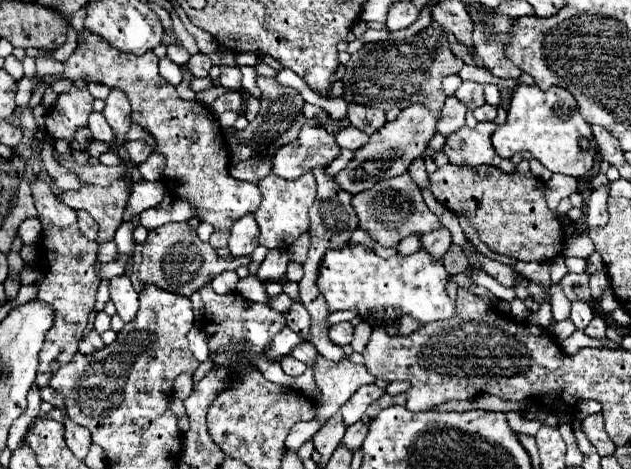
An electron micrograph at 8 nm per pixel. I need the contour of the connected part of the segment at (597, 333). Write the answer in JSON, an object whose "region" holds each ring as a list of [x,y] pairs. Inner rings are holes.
{"region":[[[595,316],[591,320],[591,324],[585,328],[585,334],[591,338],[605,338],[605,328],[607,328],[607,324],[605,324],[603,316]]]}

